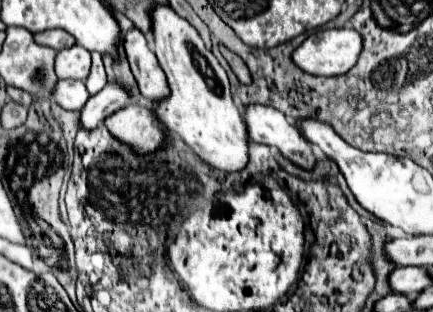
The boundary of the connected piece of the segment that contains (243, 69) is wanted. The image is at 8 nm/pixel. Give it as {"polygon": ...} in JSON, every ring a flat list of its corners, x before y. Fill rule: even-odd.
{"polygon":[[220,46,220,50,222,50,222,56,228,60,228,64,230,64,230,68,232,68,232,72,236,74,236,78,242,82,242,84,250,84,252,82,252,76,250,76,250,70,248,70,248,66,234,54,234,52,230,52,230,50,226,50,224,46]]}

